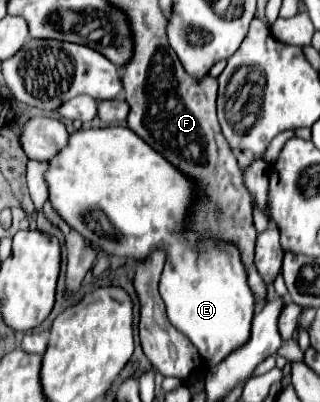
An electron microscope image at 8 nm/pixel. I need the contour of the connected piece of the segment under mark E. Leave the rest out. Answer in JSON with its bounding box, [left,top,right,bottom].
[45,127,255,367]

